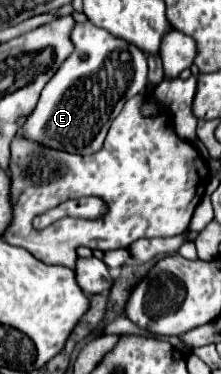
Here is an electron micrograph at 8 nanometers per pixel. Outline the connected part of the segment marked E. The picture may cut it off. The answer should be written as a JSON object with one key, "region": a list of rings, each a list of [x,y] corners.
{"region":[[[76,23],[72,31],[72,41],[76,45],[74,53],[64,61],[64,65],[48,81],[36,109],[26,117],[24,125],[20,125],[18,135],[50,149],[60,149],[76,155],[92,155],[102,147],[106,133],[110,129],[110,123],[112,119],[118,117],[124,103],[146,89],[148,65],[146,65],[146,55],[140,49],[136,49],[124,39],[110,35],[106,29],[100,29],[92,23]]]}

